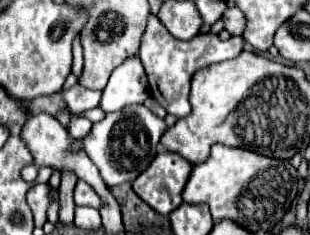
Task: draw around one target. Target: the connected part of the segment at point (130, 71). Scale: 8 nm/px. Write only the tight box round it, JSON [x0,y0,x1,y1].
[99,56,149,112]

